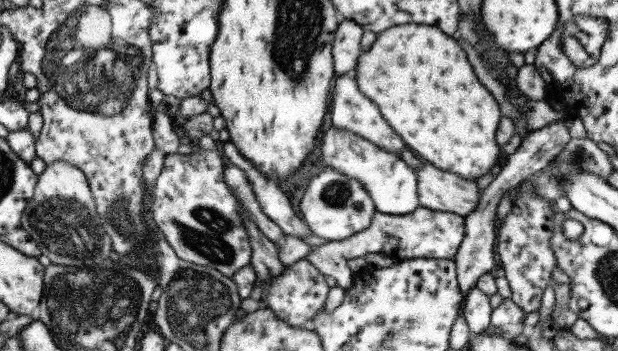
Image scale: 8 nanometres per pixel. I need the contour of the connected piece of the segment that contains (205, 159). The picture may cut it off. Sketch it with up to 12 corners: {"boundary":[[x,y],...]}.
{"boundary":[[213,150],[166,154],[150,211],[177,258],[232,278],[251,247]]}

